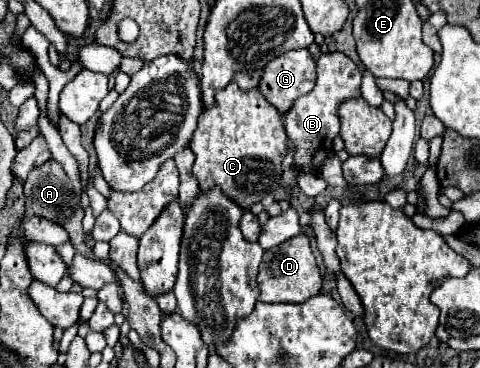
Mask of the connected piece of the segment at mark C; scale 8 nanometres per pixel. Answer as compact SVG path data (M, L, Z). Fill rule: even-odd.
M230 83L214 93L214 105L198 117L198 129L188 145L196 157L192 175L198 179L202 191L220 187L238 207L250 209L278 187L286 141L282 115L266 103L262 93L258 89L242 91L236 83Z

